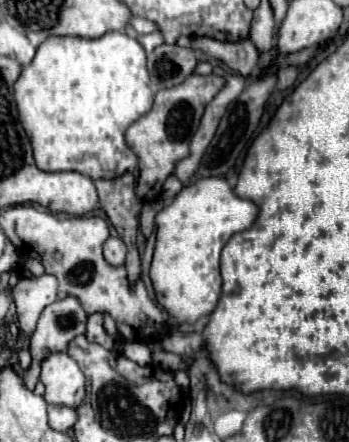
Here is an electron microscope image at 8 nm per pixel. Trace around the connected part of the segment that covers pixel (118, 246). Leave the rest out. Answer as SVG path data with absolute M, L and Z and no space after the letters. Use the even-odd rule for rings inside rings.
M109 237L103 245L103 255L105 261L113 267L119 267L125 263L125 255L127 255L127 247L119 237Z

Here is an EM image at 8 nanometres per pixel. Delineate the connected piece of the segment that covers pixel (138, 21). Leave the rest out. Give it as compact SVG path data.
M133 17L133 19L131 19L131 27L133 27L133 29L135 29L139 35L159 31L157 23L153 23L153 21L149 21L149 19L143 19L143 17Z

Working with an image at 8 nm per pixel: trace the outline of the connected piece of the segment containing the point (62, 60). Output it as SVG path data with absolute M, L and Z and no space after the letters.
M123 31L105 33L99 39L49 37L37 47L35 59L23 67L15 83L15 103L21 125L33 145L35 163L41 171L77 171L95 179L113 179L137 167L137 155L125 143L125 131L153 105L145 49Z

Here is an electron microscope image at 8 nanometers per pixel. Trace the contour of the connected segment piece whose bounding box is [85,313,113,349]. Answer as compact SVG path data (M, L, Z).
M101 313L89 315L85 337L87 337L91 343L101 343L103 347L113 349L113 339L111 339L111 337L105 333L105 329L103 329L103 315L101 315Z

